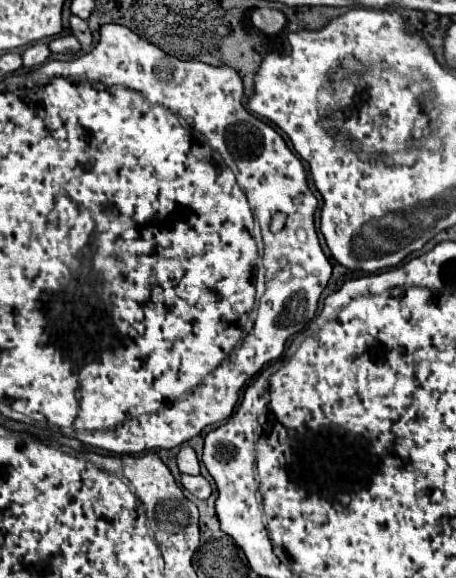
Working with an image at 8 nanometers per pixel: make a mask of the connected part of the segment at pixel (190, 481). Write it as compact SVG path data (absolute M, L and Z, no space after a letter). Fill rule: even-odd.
M182 474L182 486L188 490L188 492L192 492L196 498L202 498L202 500L206 500L208 496L210 496L210 492L212 492L212 488L210 488L210 482L204 478L204 476L188 476L188 474Z

